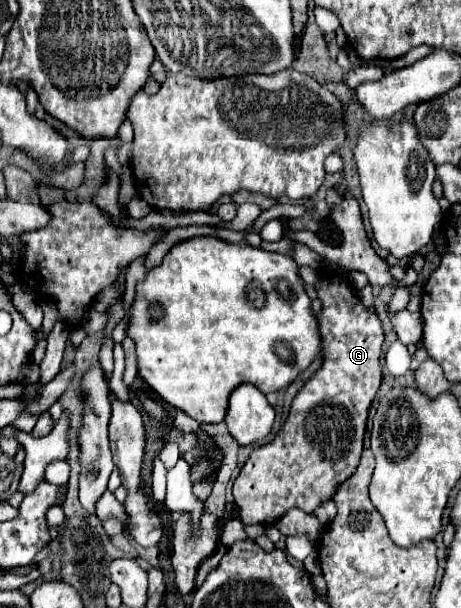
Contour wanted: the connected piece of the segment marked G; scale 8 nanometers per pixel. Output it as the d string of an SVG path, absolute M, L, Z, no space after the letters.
M325 267L319 269L319 275L321 279L315 283L315 289L323 305L321 313L317 315L323 363L295 395L289 417L283 423L281 431L273 437L271 443L257 447L251 453L251 457L247 459L239 477L233 483L235 505L245 525L253 525L253 523L271 525L279 517L283 517L289 509L295 509L295 507L305 513L313 513L319 507L319 503L333 497L339 481L345 481L345 477L353 473L361 457L363 435L367 427L367 413L381 385L379 357L381 357L381 345L385 339L383 325L377 315L369 313L369 309L363 307L357 289L351 285L347 277L333 273Z

